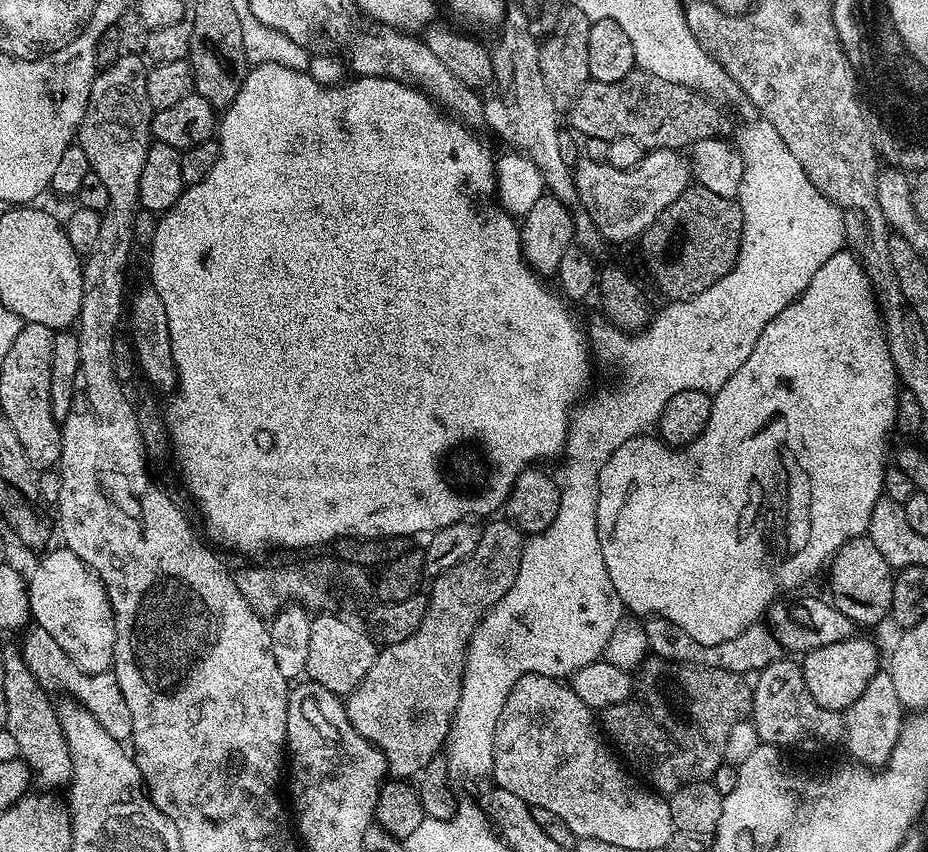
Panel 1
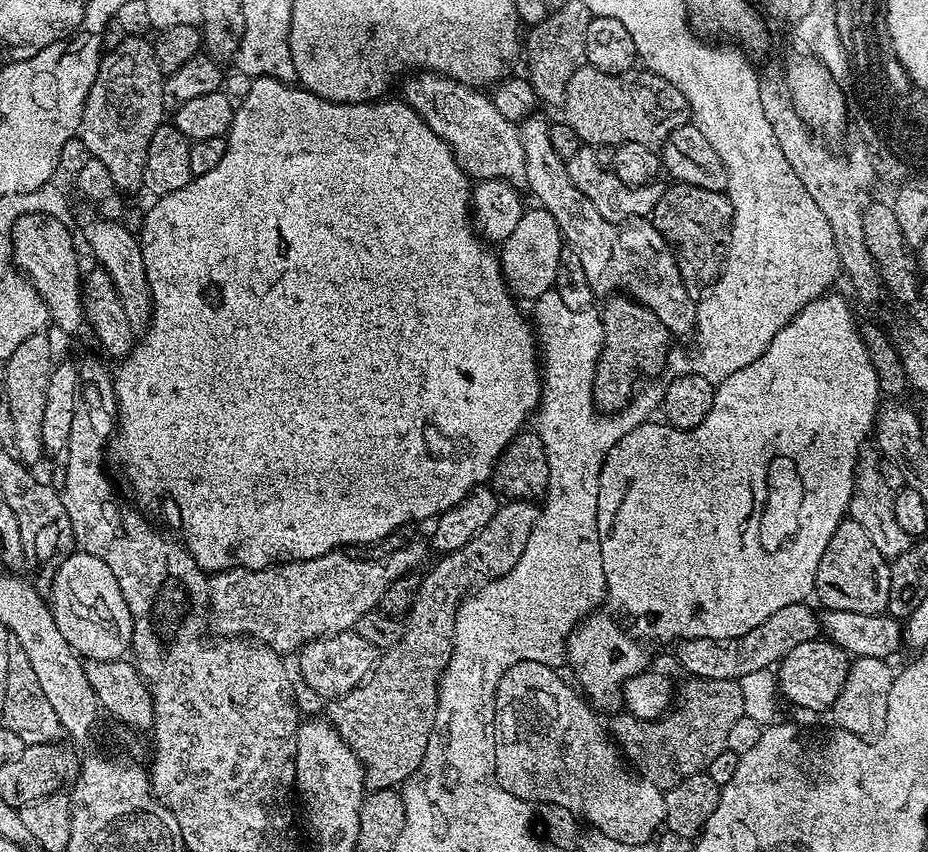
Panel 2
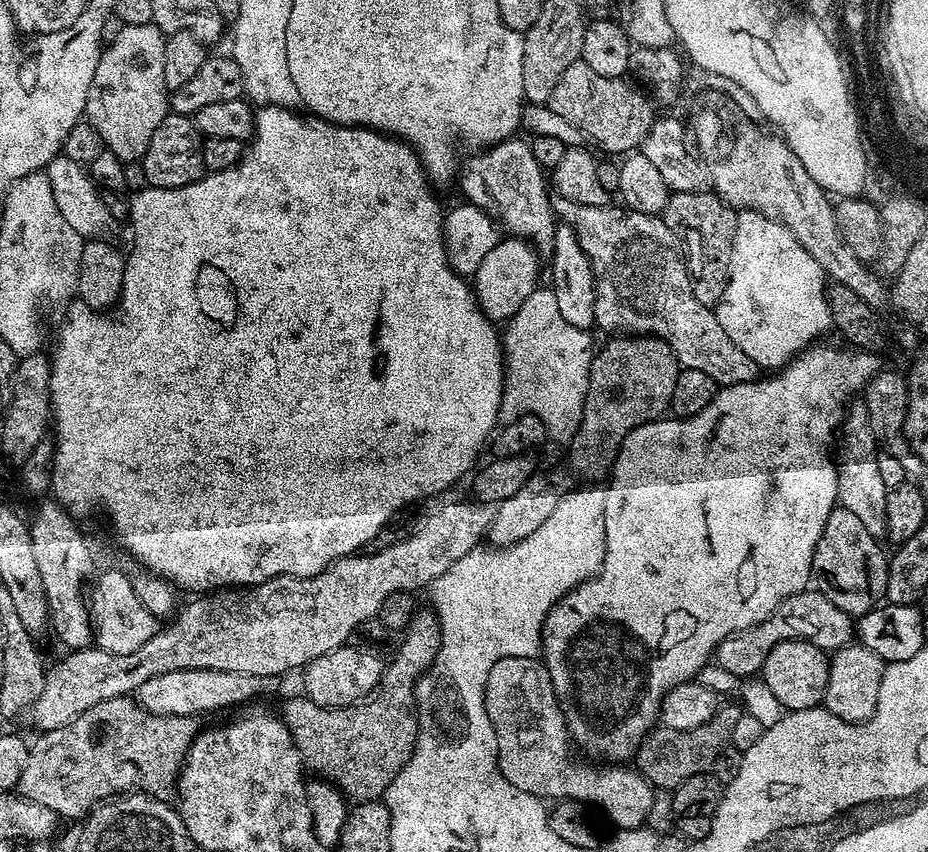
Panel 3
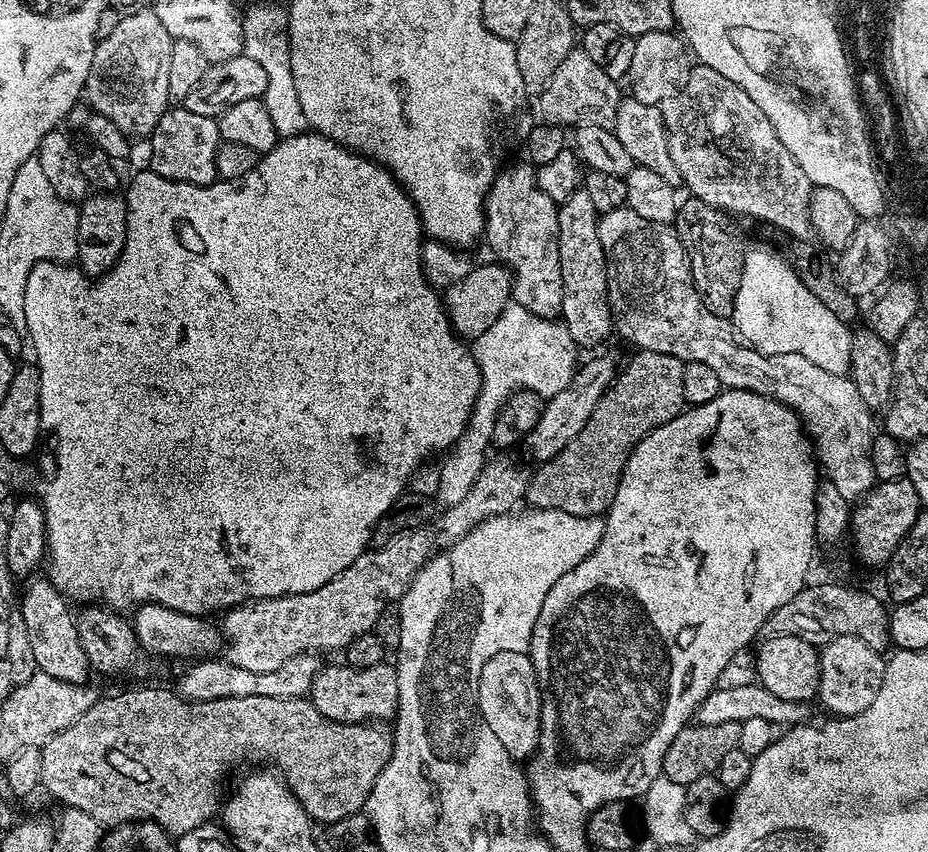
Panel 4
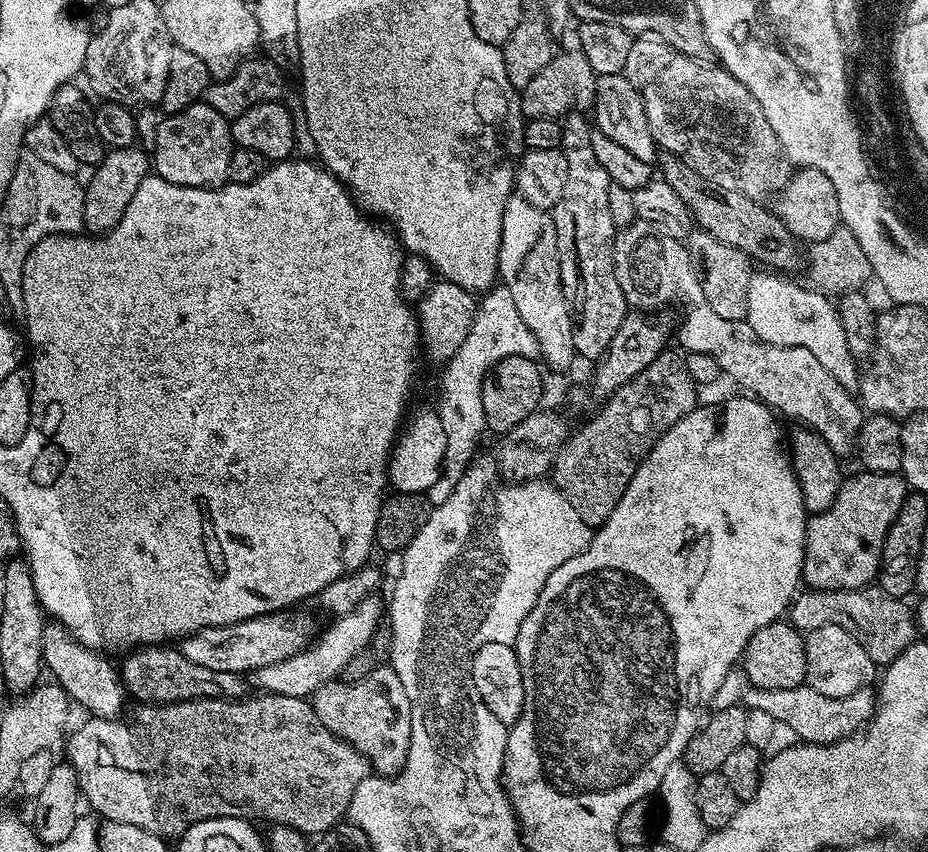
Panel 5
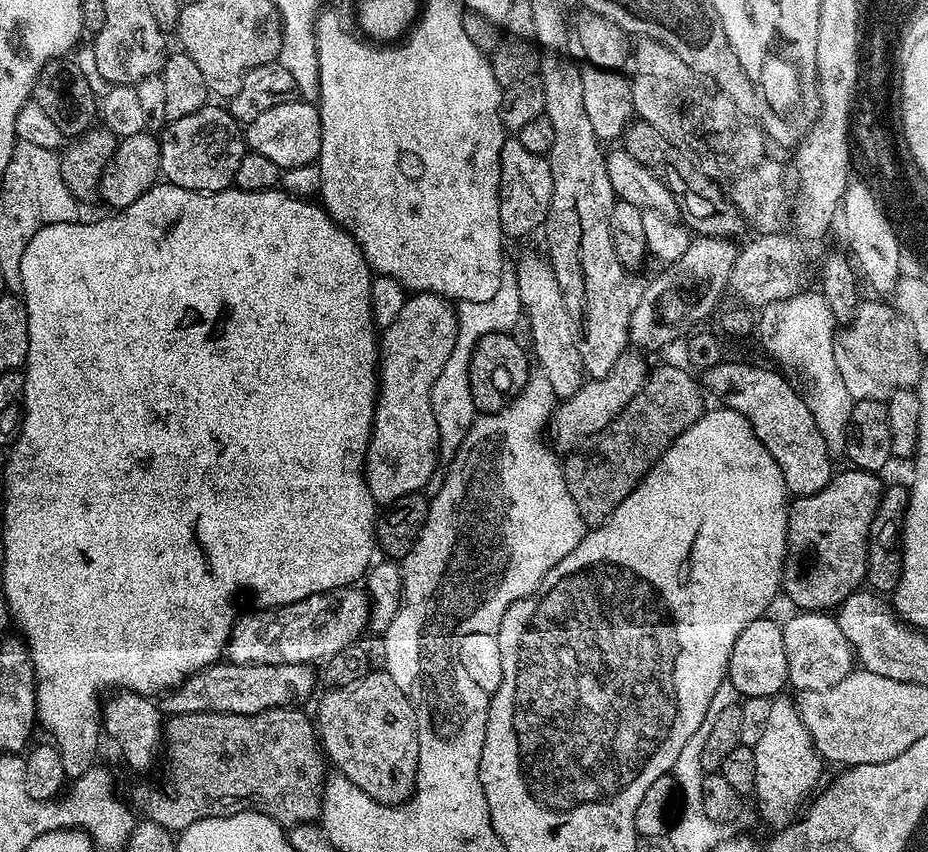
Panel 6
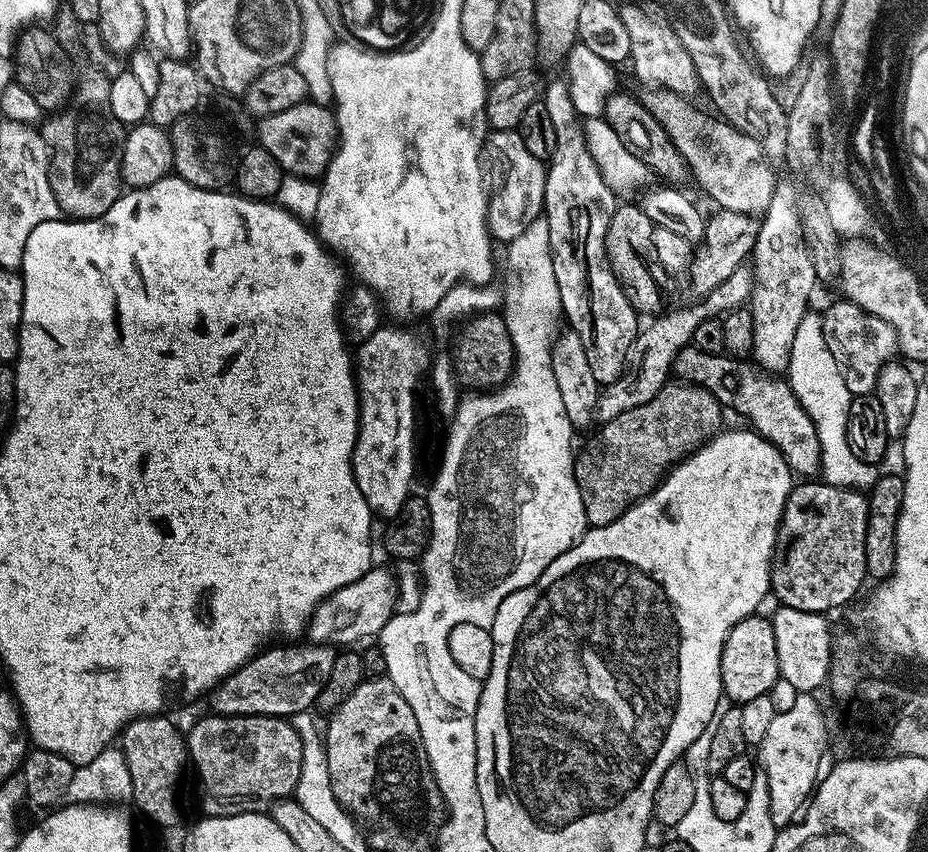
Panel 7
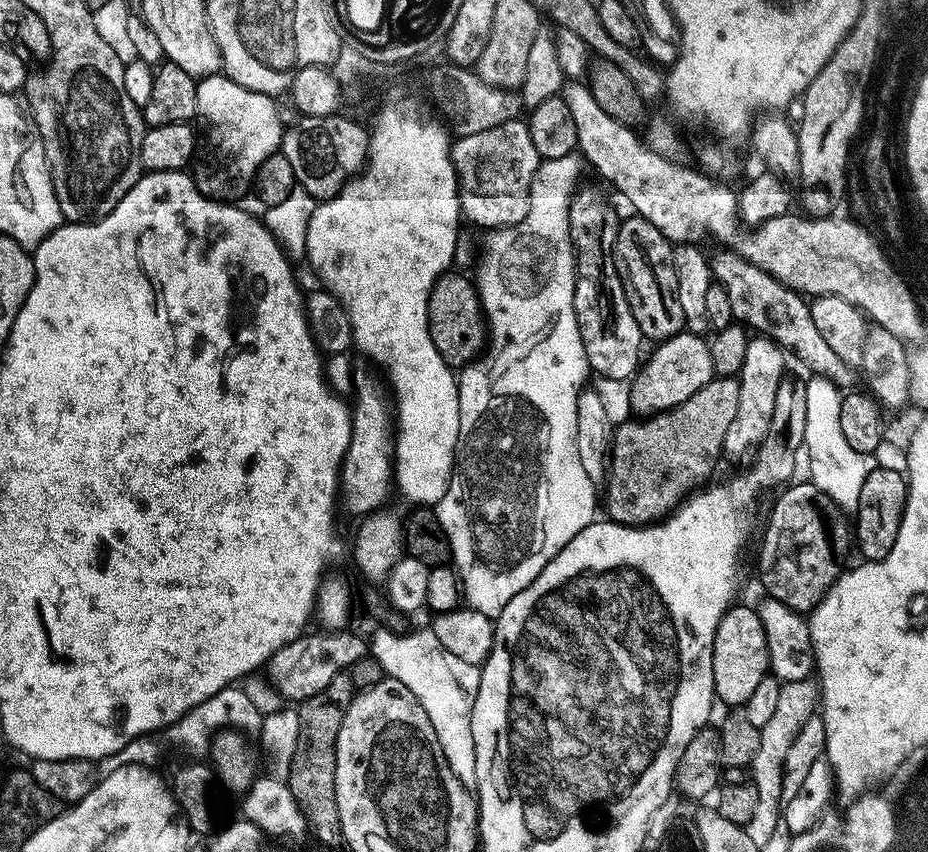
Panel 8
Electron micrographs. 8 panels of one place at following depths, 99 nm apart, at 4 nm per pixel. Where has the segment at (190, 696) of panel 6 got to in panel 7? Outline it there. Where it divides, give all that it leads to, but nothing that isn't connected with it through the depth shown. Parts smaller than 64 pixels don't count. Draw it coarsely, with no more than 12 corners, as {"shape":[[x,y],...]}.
{"shape":[[268,646],[210,693],[221,716],[296,718],[335,647]]}

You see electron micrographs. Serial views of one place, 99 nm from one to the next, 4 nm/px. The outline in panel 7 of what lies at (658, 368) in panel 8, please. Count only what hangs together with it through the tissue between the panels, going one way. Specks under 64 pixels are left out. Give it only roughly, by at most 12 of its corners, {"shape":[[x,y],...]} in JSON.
{"shape":[[681,348],[674,372],[820,476],[818,430],[787,379],[747,359]]}

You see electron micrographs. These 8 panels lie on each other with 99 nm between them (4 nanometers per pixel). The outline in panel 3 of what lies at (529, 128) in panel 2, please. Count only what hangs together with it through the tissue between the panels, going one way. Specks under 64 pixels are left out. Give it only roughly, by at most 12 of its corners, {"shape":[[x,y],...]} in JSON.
{"shape":[[553,195],[595,327],[656,336],[718,386],[758,367],[694,298],[659,215]]}

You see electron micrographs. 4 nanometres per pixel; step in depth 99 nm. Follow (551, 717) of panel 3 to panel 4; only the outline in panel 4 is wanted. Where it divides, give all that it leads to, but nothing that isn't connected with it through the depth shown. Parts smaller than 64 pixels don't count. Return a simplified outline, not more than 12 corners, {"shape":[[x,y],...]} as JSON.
{"shape":[[499,652],[476,697],[506,754],[540,737],[540,687],[527,652]]}

